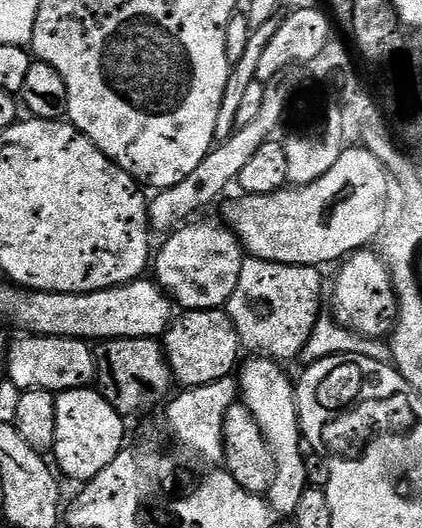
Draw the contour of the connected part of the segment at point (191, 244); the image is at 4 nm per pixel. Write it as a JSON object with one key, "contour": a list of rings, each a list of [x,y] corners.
{"contour":[[[188,223],[180,226],[166,237],[163,245],[158,245],[153,256],[154,279],[160,288],[171,297],[176,305],[180,304],[180,309],[192,312],[193,310],[209,310],[210,308],[223,308],[230,295],[237,287],[238,278],[241,275],[242,264],[245,259],[245,249],[243,243],[234,232],[226,227],[218,228],[215,224],[195,224]]]}

